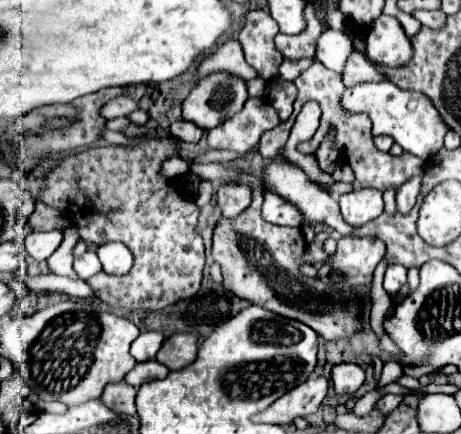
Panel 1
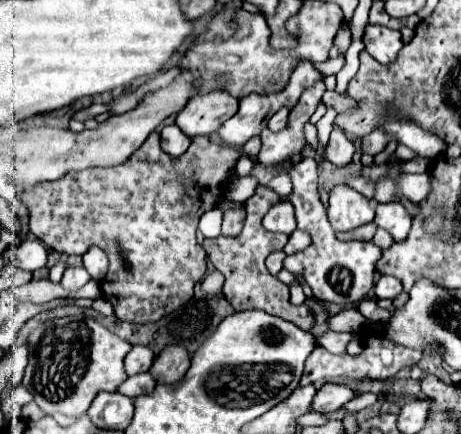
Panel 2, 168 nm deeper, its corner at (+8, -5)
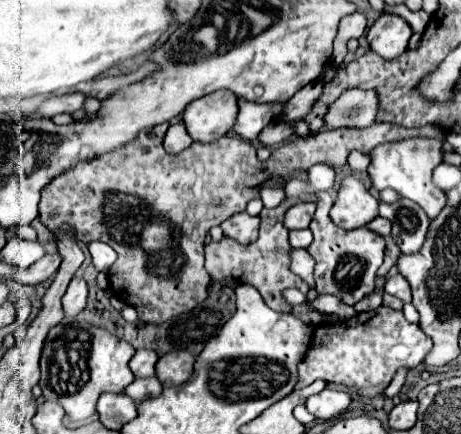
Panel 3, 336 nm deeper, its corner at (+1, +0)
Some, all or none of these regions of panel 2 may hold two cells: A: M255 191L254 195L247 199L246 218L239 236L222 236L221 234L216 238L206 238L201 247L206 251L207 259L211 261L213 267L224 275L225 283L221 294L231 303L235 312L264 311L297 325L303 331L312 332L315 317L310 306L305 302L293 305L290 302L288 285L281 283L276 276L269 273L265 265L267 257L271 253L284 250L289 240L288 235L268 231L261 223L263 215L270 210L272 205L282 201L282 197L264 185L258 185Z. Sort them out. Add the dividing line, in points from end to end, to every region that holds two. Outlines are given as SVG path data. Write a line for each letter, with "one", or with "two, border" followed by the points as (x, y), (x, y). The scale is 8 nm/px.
A: one

